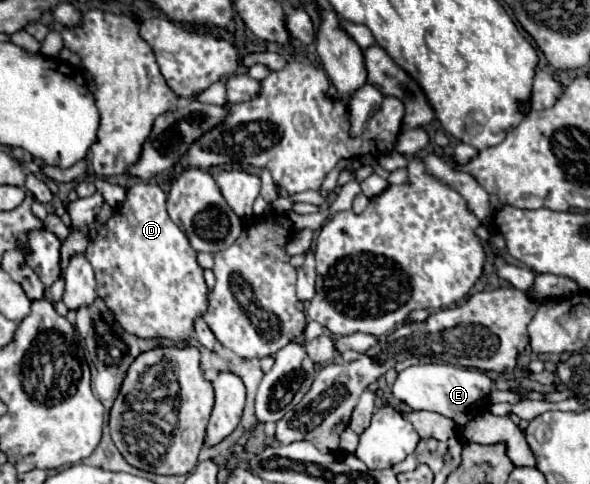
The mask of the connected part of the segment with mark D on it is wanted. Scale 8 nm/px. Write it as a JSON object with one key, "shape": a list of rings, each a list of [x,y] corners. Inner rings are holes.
{"shape":[[[132,185],[126,193],[126,201],[104,225],[96,229],[96,235],[84,255],[94,267],[98,295],[104,299],[108,309],[112,309],[116,321],[138,337],[168,337],[174,341],[182,341],[190,337],[194,319],[208,307],[208,287],[204,285],[204,271],[196,263],[196,251],[190,247],[180,227],[168,217],[166,193],[158,185]]]}

